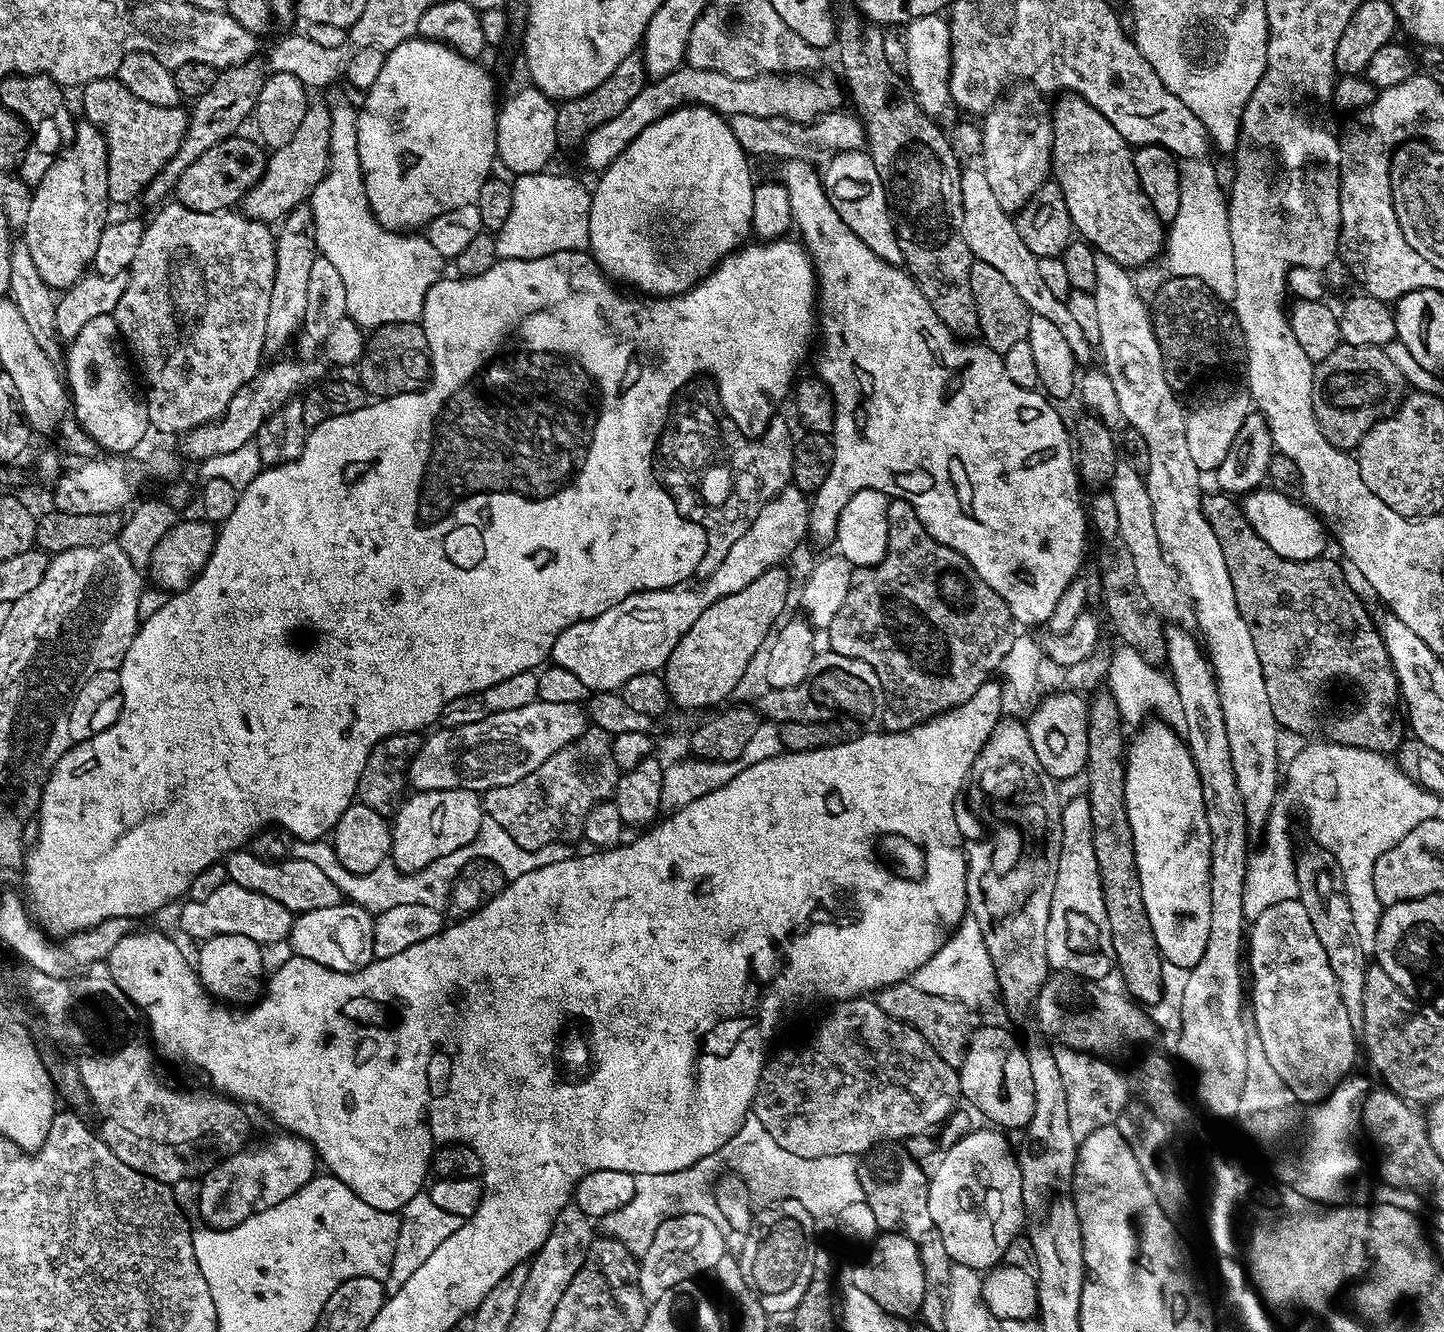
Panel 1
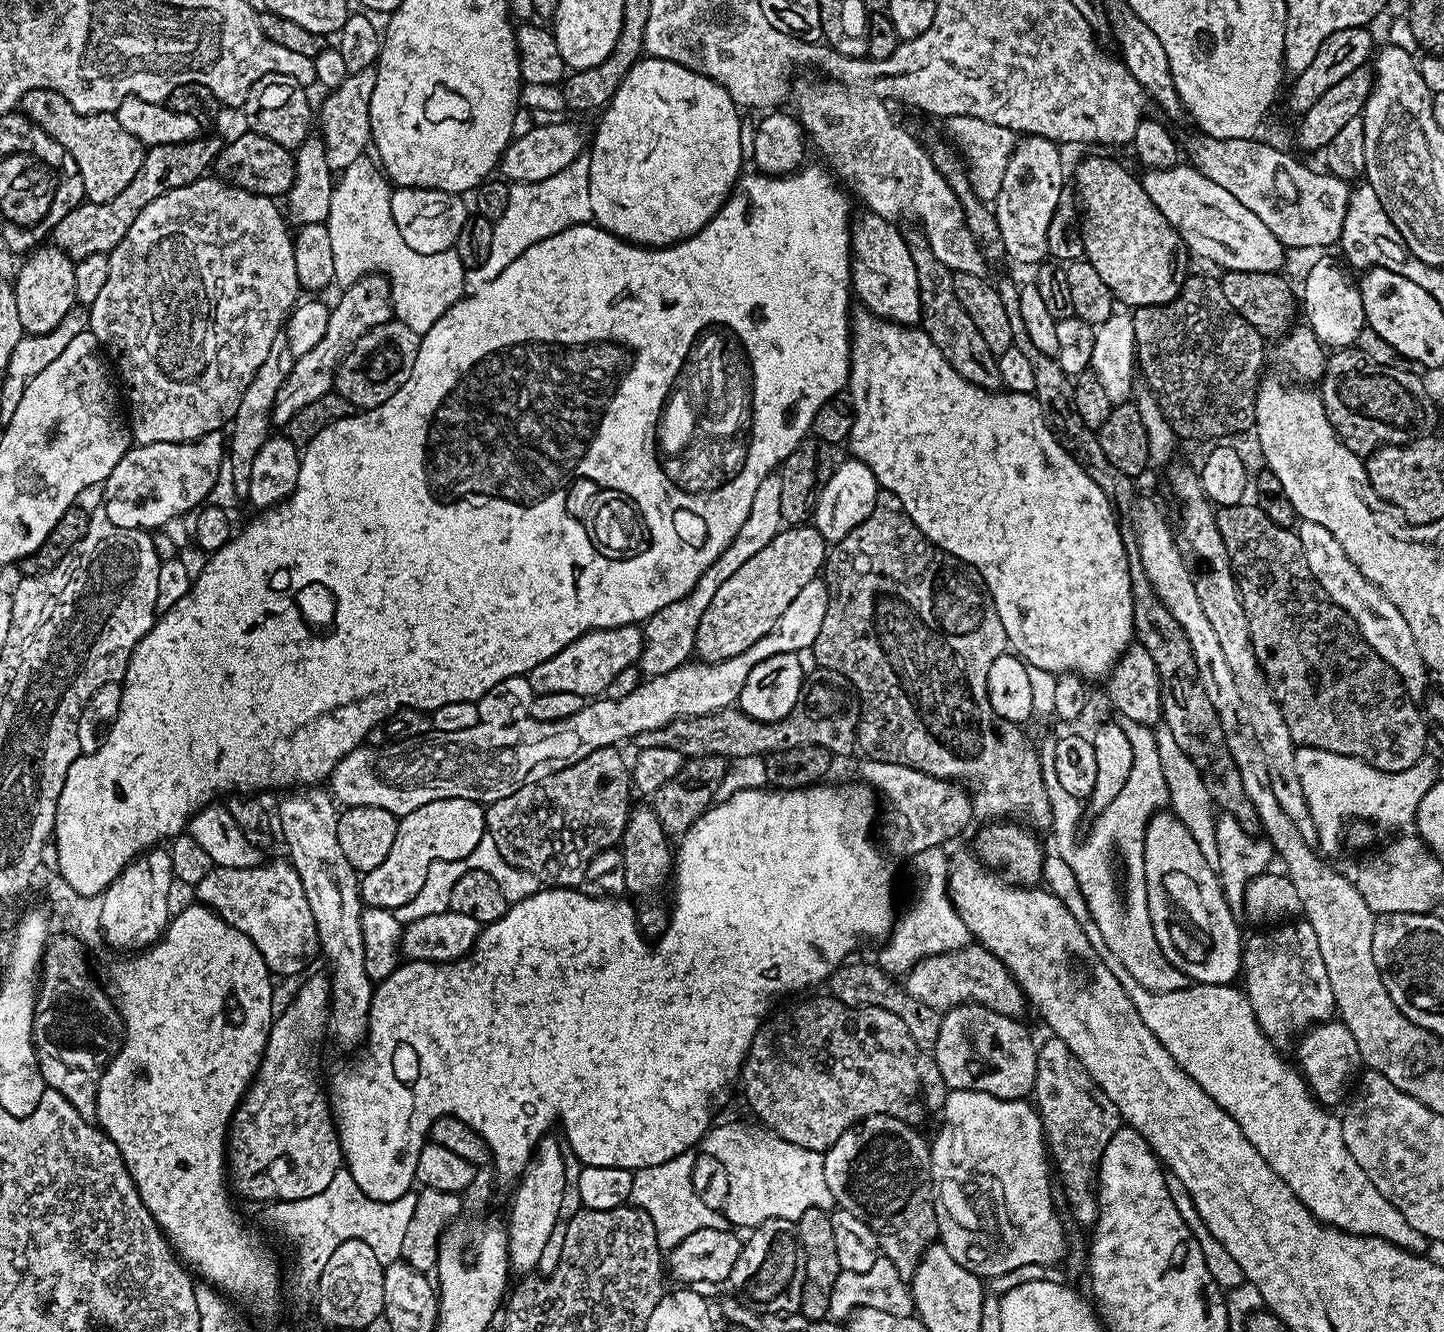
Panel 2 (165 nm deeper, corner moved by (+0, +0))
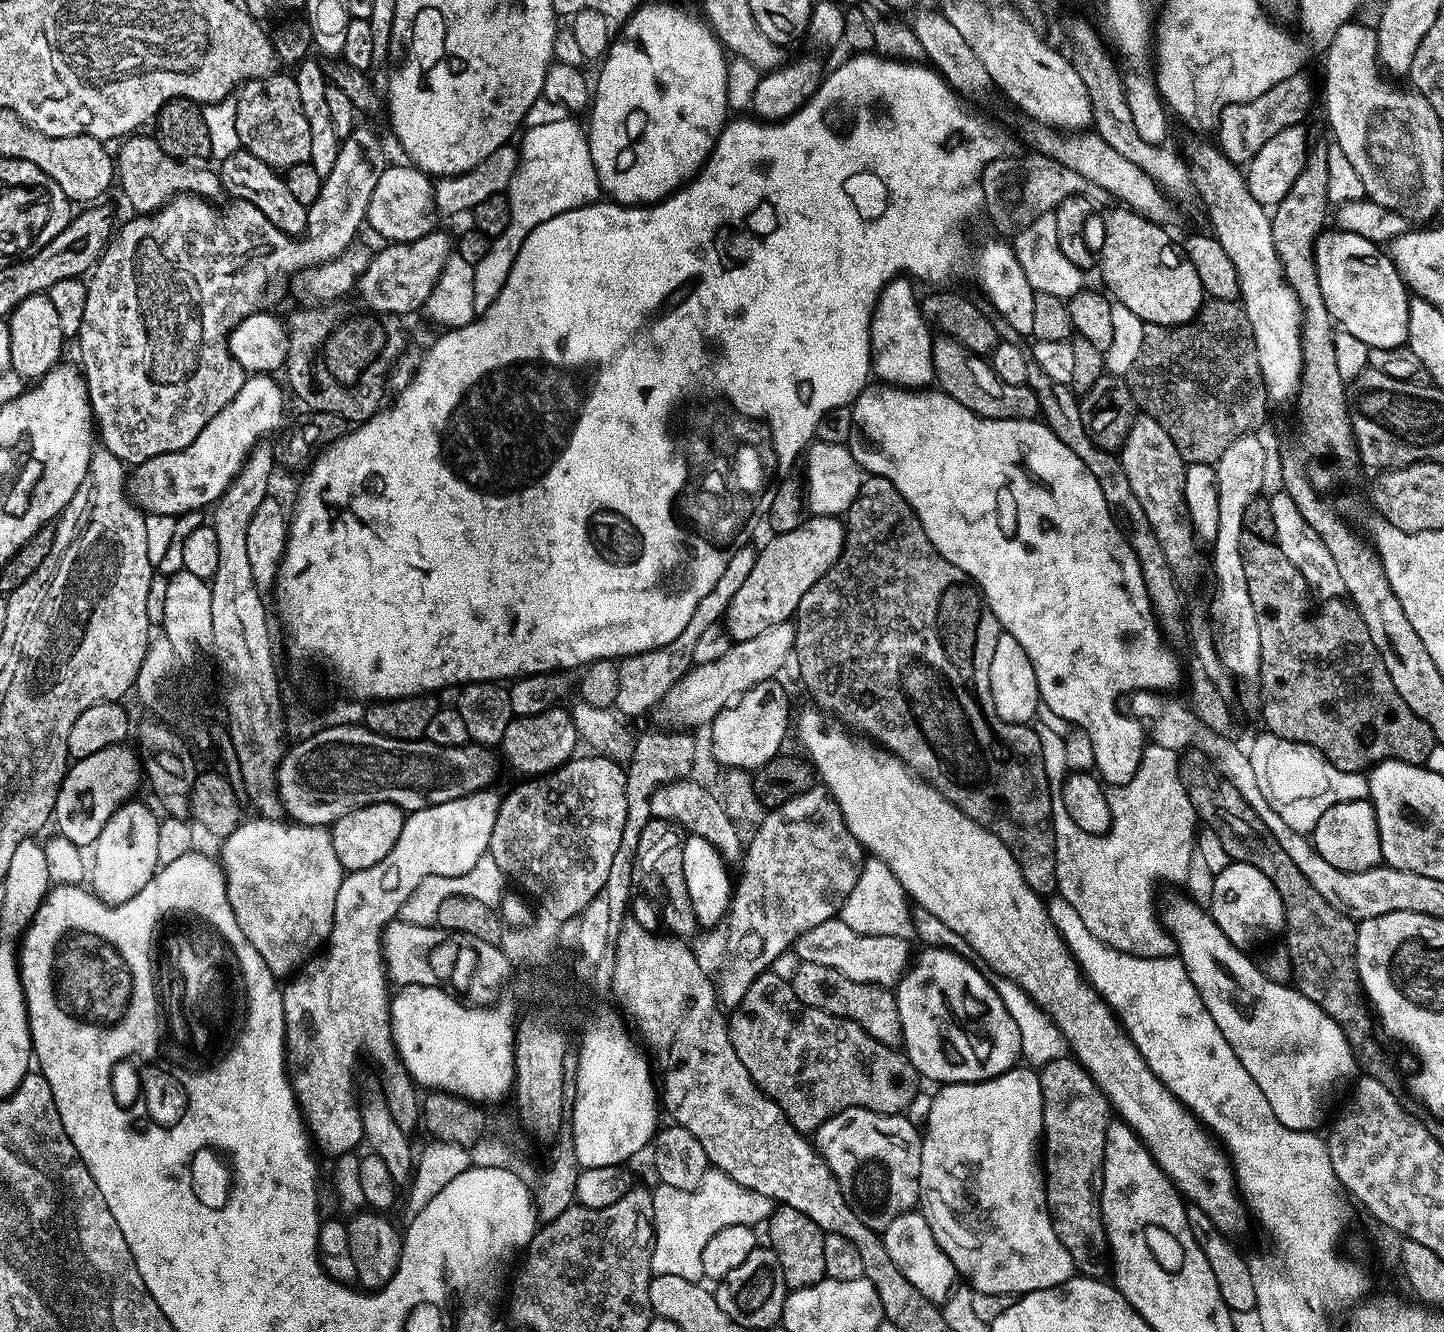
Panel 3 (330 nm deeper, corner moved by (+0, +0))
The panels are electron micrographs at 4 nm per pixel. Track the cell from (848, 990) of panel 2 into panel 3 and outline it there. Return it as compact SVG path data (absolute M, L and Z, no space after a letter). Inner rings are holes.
M807 962L799 965L790 983L798 998L818 1010L826 1010L835 1016L844 1016L848 1020L858 1022L872 1038L878 1038L891 1048L903 1045L904 1030L900 1021L900 1010L896 1004L895 995L889 989L881 988L879 984L863 984L854 982L854 978L846 978L838 970L830 966L818 966Z

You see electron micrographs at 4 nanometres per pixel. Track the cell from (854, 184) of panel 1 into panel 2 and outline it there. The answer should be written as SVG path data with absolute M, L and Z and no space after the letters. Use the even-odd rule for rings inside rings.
M865 211L860 221L851 225L852 242L851 255L854 257L852 269L852 286L855 299L868 311L882 317L884 320L893 320L896 324L916 326L920 324L920 291L918 290L918 270L914 270L914 258L910 258L908 241L905 233L899 232L897 225L890 220L883 220L872 212Z

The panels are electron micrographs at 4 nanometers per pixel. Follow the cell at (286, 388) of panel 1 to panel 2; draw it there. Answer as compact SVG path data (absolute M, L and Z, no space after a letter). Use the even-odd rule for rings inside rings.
M379 274L364 276L358 282L347 285L341 292L344 293L341 294L340 301L336 305L334 303L331 305L326 334L309 353L295 357L289 376L278 390L271 413L273 425L287 426L290 418L294 418L294 414L298 414L302 406L307 406L317 398L325 396L327 392L333 391L340 359L356 345L362 334L393 319L392 295L388 289L388 280L384 276Z

